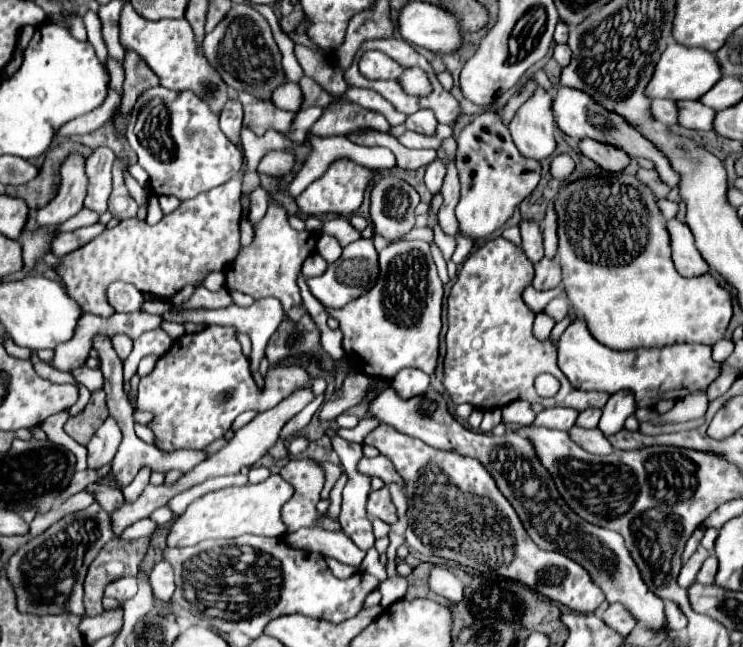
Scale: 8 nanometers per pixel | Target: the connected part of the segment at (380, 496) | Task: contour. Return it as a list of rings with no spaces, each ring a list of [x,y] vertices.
[[[382,487],[378,491],[370,491],[370,495],[368,495],[368,517],[370,519],[382,519],[388,525],[394,525],[398,521],[396,507],[390,499],[388,487]]]

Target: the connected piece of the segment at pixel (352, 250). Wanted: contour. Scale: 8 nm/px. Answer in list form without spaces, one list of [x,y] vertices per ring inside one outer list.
[[[358,239],[354,243],[350,243],[338,261],[330,263],[326,273],[320,277],[312,277],[308,279],[308,287],[312,291],[312,295],[324,305],[324,307],[332,307],[332,309],[342,309],[346,303],[354,301],[356,297],[364,295],[366,291],[370,291],[376,285],[380,267],[378,267],[378,253],[374,249],[372,239]]]

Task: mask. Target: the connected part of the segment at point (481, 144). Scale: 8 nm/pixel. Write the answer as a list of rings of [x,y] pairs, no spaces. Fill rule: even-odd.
[[[496,113],[478,115],[458,135],[456,167],[460,171],[462,199],[456,207],[458,233],[472,237],[474,243],[498,231],[514,213],[514,209],[536,189],[540,181],[540,163],[522,159],[510,137],[508,127],[496,119]]]

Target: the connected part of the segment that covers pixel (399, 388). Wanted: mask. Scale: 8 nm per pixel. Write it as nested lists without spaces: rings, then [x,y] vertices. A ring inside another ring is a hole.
[[[402,369],[390,385],[402,399],[412,399],[428,391],[430,377],[420,369]]]

